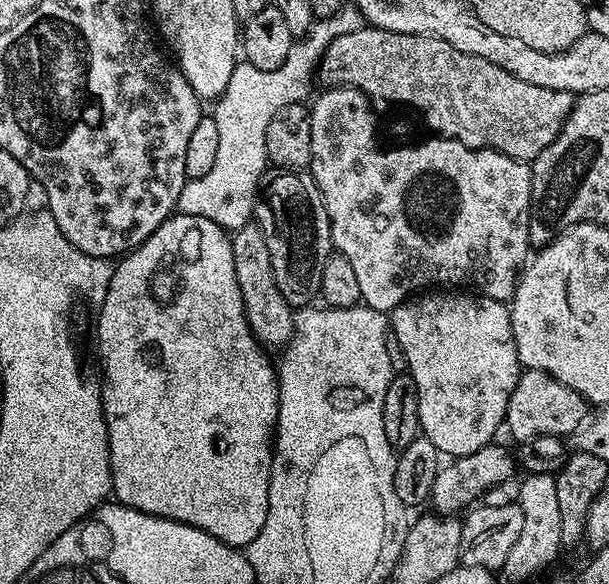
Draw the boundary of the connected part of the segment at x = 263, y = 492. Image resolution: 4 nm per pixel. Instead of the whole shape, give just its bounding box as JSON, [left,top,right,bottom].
[97,213,279,548]

